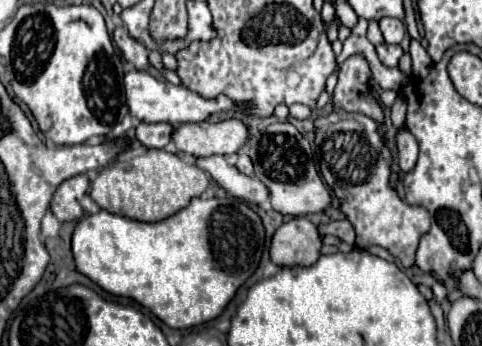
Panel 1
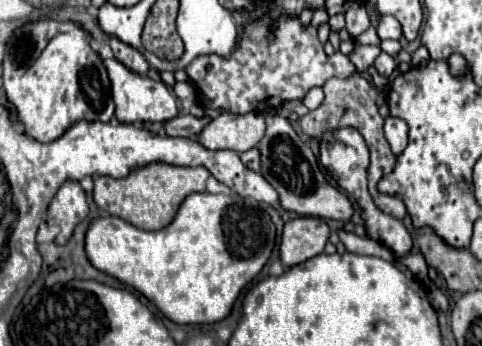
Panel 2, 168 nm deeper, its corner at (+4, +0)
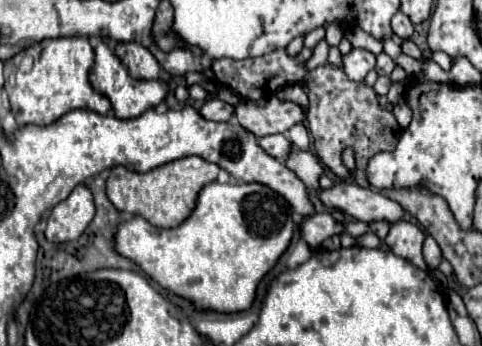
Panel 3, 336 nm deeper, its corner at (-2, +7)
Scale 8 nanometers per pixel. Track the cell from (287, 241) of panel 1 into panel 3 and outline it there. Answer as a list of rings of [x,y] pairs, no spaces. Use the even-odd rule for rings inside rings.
[[[315,213],[305,217],[301,223],[301,239],[307,243],[309,249],[321,247],[321,243],[339,231],[339,223],[333,219],[331,213]],[[337,225],[337,229],[335,229]]]

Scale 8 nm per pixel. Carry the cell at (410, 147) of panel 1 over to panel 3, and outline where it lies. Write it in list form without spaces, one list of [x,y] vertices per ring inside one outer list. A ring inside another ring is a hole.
[[[399,101],[399,103],[393,107],[393,115],[395,115],[395,119],[399,121],[399,125],[401,125],[403,129],[411,123],[411,109],[405,105],[405,101]]]

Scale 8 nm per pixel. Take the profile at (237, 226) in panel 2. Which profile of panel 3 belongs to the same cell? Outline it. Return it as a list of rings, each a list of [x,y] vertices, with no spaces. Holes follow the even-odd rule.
[[[207,183],[193,213],[177,229],[155,229],[143,217],[121,221],[115,251],[137,263],[163,289],[191,301],[197,311],[237,313],[251,307],[257,283],[293,237],[287,201],[259,183]]]

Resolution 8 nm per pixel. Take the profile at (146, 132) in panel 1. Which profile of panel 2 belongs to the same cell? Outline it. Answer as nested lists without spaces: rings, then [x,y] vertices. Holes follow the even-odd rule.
[[[181,114],[175,116],[173,120],[165,122],[165,132],[169,136],[183,136],[183,138],[197,138],[201,134],[201,130],[211,122],[209,116],[203,118],[195,118],[191,114]]]

